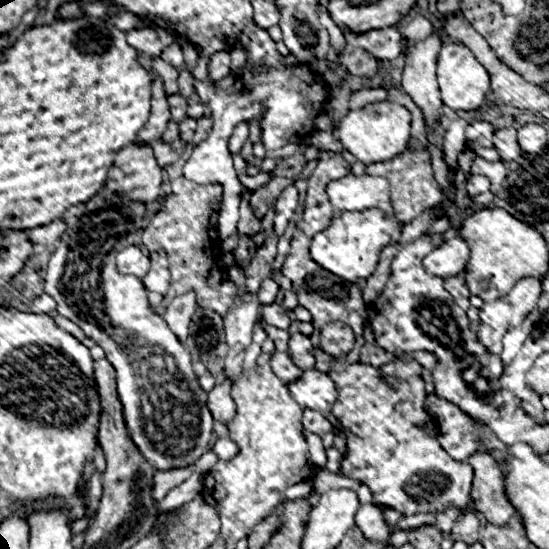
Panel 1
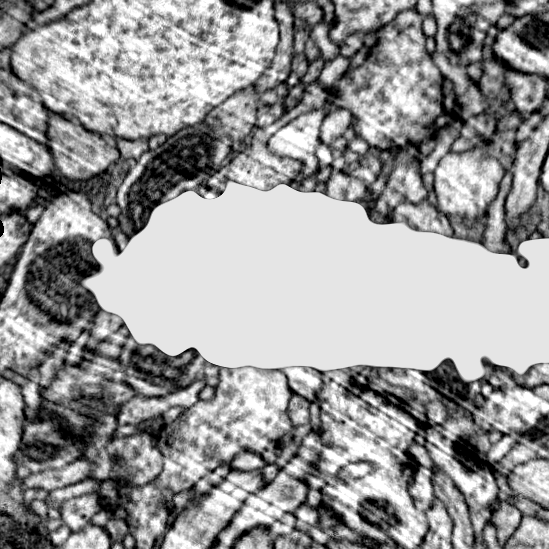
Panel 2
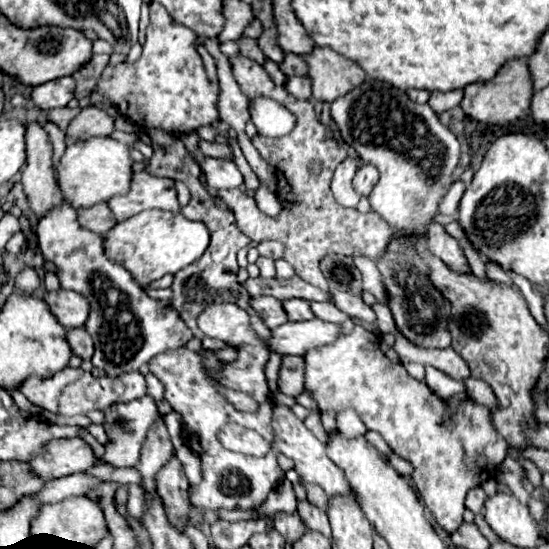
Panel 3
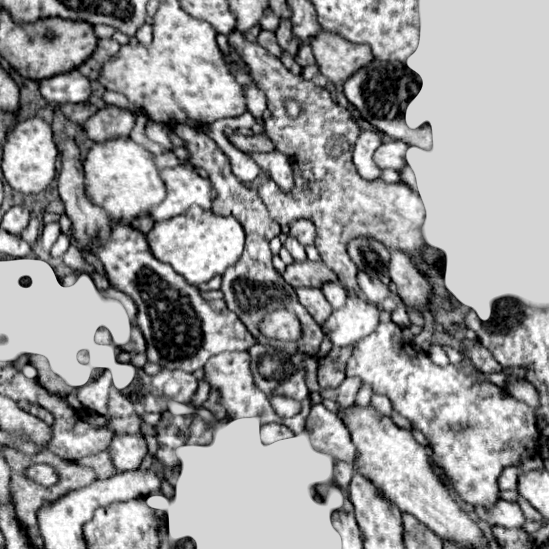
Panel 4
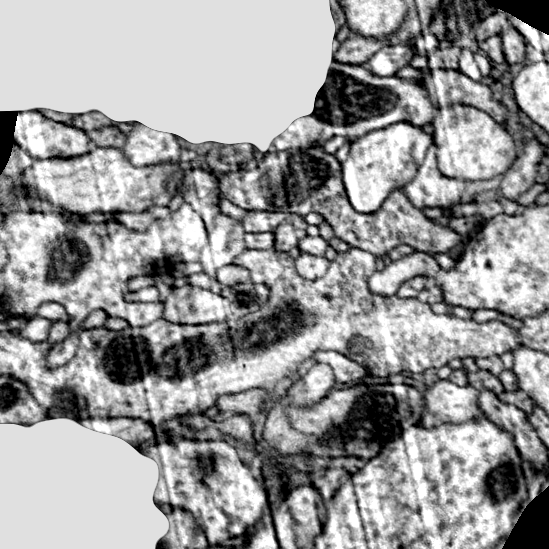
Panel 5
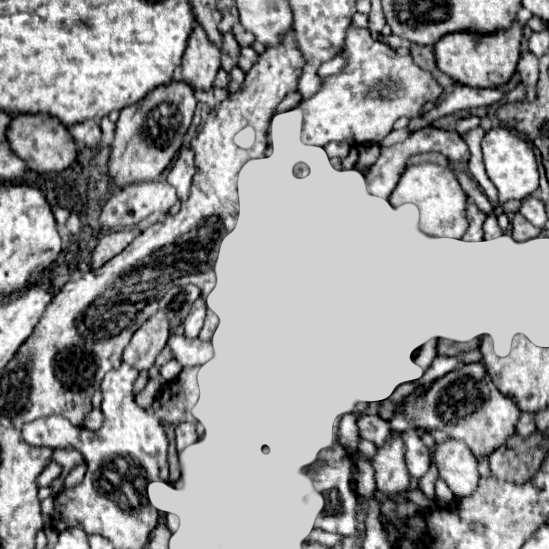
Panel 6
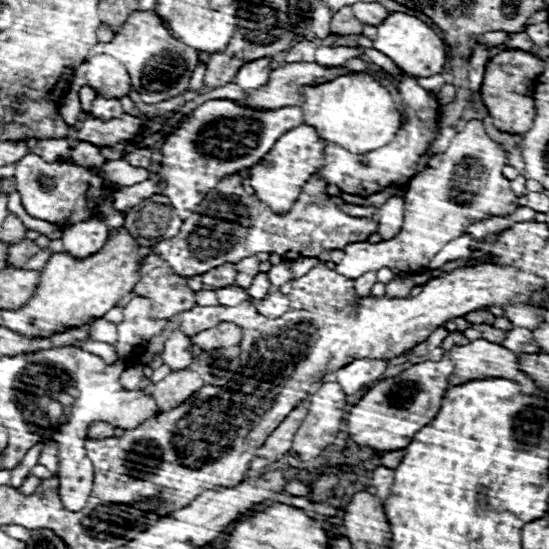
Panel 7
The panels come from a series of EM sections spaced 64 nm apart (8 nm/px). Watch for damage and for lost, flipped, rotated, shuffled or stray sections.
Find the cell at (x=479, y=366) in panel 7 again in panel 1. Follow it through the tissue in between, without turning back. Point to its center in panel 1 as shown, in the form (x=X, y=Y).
(x=135, y=175)

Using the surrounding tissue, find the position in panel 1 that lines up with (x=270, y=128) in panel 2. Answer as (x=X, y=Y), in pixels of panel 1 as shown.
(x=178, y=162)

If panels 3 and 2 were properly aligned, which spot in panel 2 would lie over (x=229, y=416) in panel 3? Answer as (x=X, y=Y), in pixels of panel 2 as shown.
(x=363, y=448)

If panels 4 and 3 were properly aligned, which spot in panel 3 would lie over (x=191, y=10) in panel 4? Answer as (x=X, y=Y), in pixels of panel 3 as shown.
(x=176, y=18)

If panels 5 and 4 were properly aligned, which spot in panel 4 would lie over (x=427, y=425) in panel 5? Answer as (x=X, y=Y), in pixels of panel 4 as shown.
(x=363, y=48)

